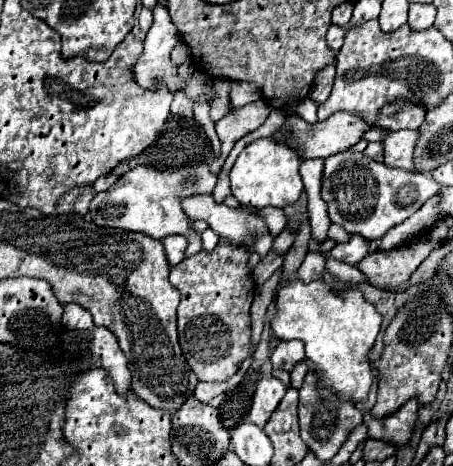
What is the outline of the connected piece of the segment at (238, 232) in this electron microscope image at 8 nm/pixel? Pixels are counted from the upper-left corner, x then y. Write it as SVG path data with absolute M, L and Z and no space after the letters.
M212 195L184 197L180 205L188 219L206 221L216 235L220 235L232 245L244 247L246 251L254 251L256 239L270 233L266 219L258 213L252 213L246 207L232 209L224 203L216 203Z

